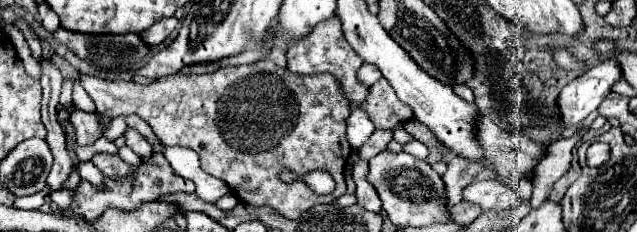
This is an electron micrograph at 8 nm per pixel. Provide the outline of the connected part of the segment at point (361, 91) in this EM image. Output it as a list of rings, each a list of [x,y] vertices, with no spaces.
[[[331,16],[329,20],[319,22],[303,40],[289,46],[287,52],[287,68],[295,74],[313,74],[313,72],[333,72],[333,76],[339,78],[341,86],[345,88],[345,96],[349,96],[351,104],[361,104],[369,96],[369,88],[359,82],[357,70],[361,68],[363,60],[357,56],[357,52],[349,46],[341,32],[341,22],[337,16]]]

